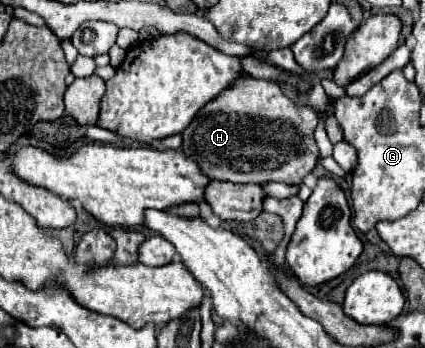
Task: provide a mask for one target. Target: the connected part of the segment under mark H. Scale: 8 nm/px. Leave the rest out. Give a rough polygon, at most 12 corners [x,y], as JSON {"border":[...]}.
{"border":[[241,79],[201,107],[181,151],[231,183],[299,185],[317,113]]}

